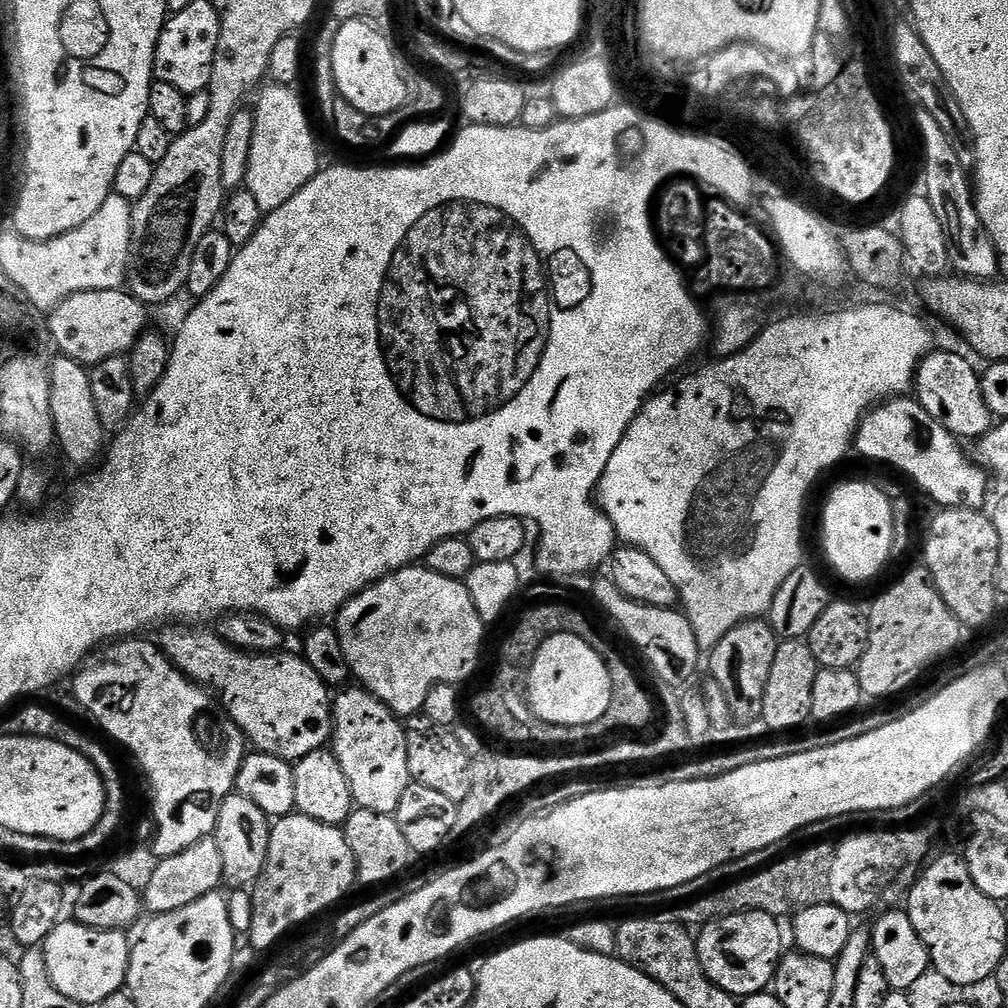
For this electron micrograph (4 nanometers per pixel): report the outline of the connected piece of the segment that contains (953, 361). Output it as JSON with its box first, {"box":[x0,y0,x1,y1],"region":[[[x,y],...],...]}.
{"box":[914,351,994,442],"region":[[[929,351],[920,361],[914,381],[914,396],[920,405],[947,430],[950,435],[961,441],[975,442],[985,436],[994,427],[992,411],[986,406],[986,398],[982,398],[980,372],[964,356],[956,352]]]}

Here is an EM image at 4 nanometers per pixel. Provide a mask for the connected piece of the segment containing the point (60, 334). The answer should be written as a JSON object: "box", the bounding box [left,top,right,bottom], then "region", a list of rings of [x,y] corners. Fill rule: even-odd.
{"box":[46,288,149,366],"region":[[[115,288],[114,290],[90,290],[89,292],[79,292],[70,294],[62,302],[58,302],[56,307],[51,309],[46,316],[46,327],[53,345],[56,344],[59,355],[68,356],[71,360],[76,360],[79,364],[91,366],[102,362],[111,356],[124,356],[131,352],[136,345],[136,339],[142,335],[149,327],[149,309],[131,292]]]}

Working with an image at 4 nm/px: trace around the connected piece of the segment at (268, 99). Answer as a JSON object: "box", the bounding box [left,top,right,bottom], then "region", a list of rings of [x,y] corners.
{"box":[244,82,322,214],"region":[[[275,82],[269,85],[268,89],[265,87],[259,93],[260,101],[254,107],[256,125],[250,148],[250,166],[247,167],[244,183],[264,214],[290,202],[296,191],[315,178],[322,167],[320,156],[316,153],[316,140],[312,137],[312,128],[304,113],[304,104],[295,92],[297,89]]]}

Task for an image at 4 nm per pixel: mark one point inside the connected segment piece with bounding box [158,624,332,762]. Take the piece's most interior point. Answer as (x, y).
(283, 708)

